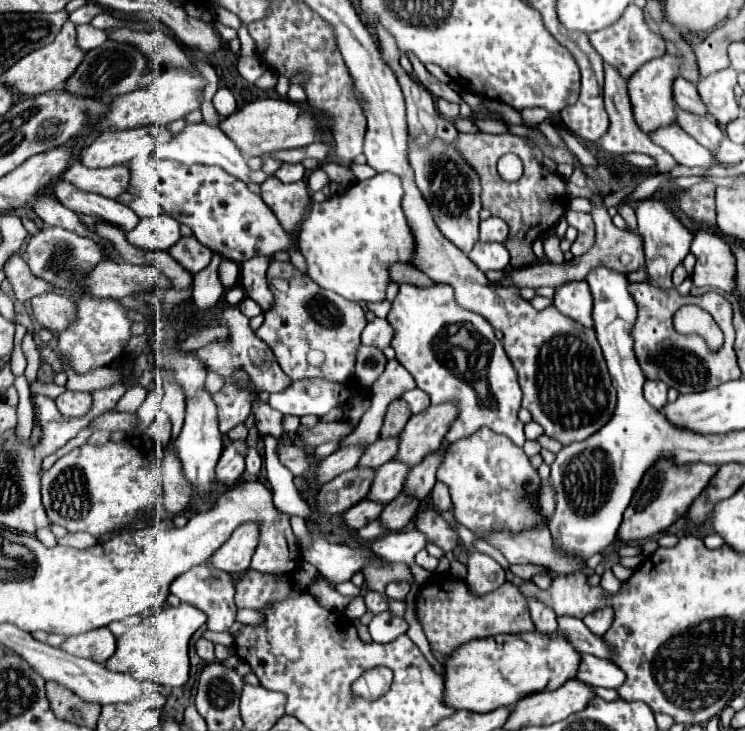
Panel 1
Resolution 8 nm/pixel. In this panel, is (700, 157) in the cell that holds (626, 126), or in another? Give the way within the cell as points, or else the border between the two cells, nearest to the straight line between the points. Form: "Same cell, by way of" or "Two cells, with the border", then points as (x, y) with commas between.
Two cells, with the border (649, 134), (653, 142), (662, 146), (662, 149), (667, 151), (677, 163)

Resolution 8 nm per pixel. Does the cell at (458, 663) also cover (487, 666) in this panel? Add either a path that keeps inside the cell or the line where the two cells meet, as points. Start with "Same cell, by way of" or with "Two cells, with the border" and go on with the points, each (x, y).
Same cell, by way of (458, 662)

